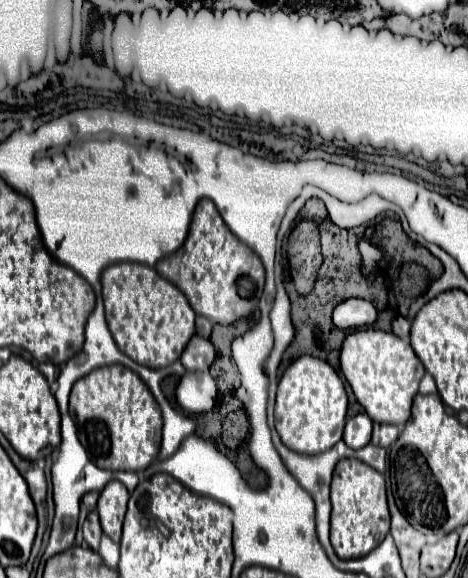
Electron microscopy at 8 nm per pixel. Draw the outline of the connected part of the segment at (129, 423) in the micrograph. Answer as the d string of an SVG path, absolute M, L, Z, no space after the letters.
M114 364L92 370L74 384L70 408L78 426L78 438L96 466L140 472L158 456L162 412L148 386L130 368Z

